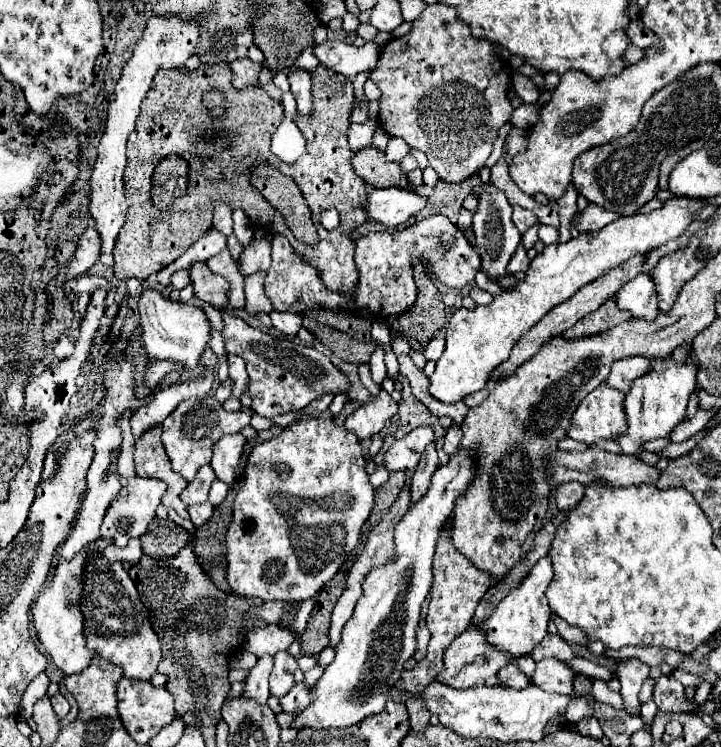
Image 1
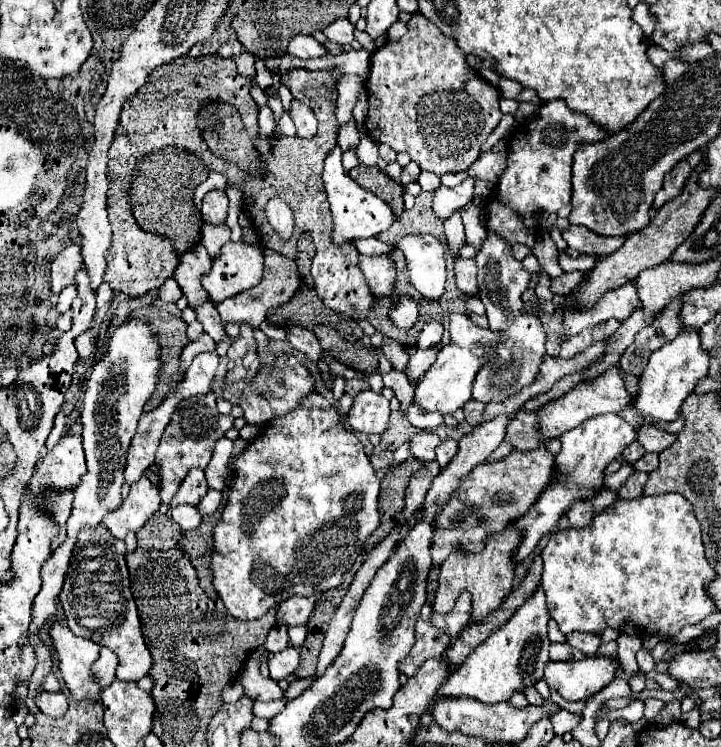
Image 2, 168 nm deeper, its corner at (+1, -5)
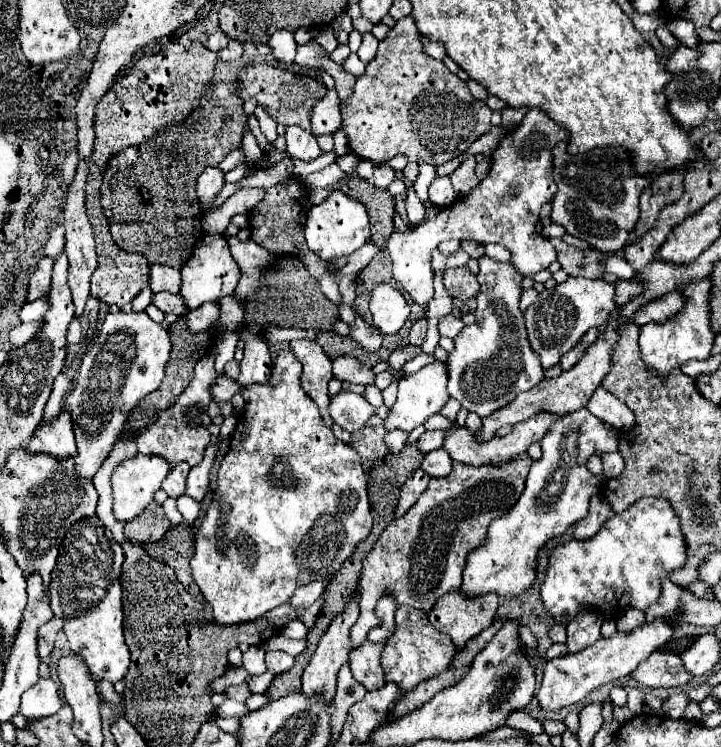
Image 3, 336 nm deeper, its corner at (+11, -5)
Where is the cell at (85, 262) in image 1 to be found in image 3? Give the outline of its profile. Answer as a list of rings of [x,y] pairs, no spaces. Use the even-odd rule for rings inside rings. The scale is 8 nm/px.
[[[42,258],[28,282],[28,296],[26,296],[26,302],[32,302],[32,300],[38,300],[38,298],[44,298],[48,292],[50,292],[50,282],[52,282],[52,264],[54,260],[52,258]]]

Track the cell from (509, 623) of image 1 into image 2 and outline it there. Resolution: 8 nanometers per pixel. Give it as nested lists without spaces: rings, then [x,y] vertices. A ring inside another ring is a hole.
[[[542,586],[534,590],[534,596],[514,612],[514,616],[494,632],[494,636],[488,636],[474,652],[460,664],[458,670],[454,670],[448,678],[448,682],[440,688],[438,698],[442,696],[470,696],[486,704],[494,702],[506,702],[512,692],[522,692],[522,688],[532,686],[538,678],[542,678],[544,664],[548,658],[548,646],[552,644],[546,634],[546,624],[550,616],[546,610],[546,600]]]

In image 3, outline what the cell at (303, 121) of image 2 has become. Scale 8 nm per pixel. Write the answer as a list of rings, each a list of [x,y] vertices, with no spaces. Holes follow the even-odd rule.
[[[288,126],[286,128],[286,144],[288,144],[288,156],[296,160],[316,160],[322,150],[316,142],[316,136],[302,130],[300,126]]]

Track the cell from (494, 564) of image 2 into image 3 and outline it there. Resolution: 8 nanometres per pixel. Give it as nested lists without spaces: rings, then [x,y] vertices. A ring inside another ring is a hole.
[[[452,592],[440,598],[440,604],[432,608],[428,620],[436,630],[448,634],[456,648],[464,648],[468,640],[494,622],[496,610],[498,598],[494,594],[466,598],[460,592]]]

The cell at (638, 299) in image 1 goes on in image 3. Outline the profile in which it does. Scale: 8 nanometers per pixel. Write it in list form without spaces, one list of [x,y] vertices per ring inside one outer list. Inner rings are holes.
[[[568,278],[562,284],[556,284],[554,290],[544,290],[538,294],[538,304],[530,304],[524,310],[524,324],[528,332],[528,342],[532,350],[540,356],[540,364],[544,370],[556,366],[560,356],[572,350],[580,342],[580,338],[592,328],[602,326],[614,306],[614,286],[604,280],[590,278]]]

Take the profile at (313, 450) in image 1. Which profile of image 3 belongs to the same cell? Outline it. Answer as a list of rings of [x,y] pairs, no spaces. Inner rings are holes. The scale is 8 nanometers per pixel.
[[[278,350],[278,356],[274,360],[274,366],[272,366],[272,376],[268,382],[264,384],[250,384],[250,386],[242,386],[238,384],[236,380],[228,378],[226,374],[220,374],[216,378],[216,382],[210,386],[210,394],[216,402],[230,401],[234,394],[242,394],[244,396],[244,412],[236,424],[236,430],[234,434],[230,436],[230,450],[228,454],[224,456],[222,460],[222,466],[218,470],[218,488],[212,496],[212,502],[206,510],[206,516],[202,518],[202,524],[200,528],[196,530],[196,536],[194,536],[194,556],[190,560],[192,564],[192,576],[200,588],[200,592],[204,594],[206,602],[212,606],[212,614],[214,614],[214,620],[222,626],[234,626],[234,624],[244,624],[244,622],[252,622],[260,616],[264,616],[266,612],[270,612],[272,608],[280,606],[280,604],[286,604],[294,590],[304,586],[304,584],[310,584],[312,580],[326,580],[326,578],[332,578],[340,566],[350,558],[350,554],[354,552],[356,544],[360,540],[364,540],[370,530],[372,530],[372,514],[370,514],[370,504],[368,504],[368,494],[366,494],[366,476],[364,476],[364,470],[362,470],[362,462],[360,462],[360,456],[358,452],[336,440],[332,430],[324,426],[324,422],[320,420],[320,410],[316,408],[316,404],[304,394],[302,386],[300,386],[300,374],[302,374],[302,364],[296,360],[296,356],[290,352],[290,350]]]

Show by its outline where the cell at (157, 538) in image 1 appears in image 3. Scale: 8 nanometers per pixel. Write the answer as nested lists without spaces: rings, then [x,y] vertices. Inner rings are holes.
[[[150,502],[148,508],[144,508],[144,512],[136,520],[124,524],[124,534],[130,542],[146,544],[146,542],[158,542],[168,528],[170,520],[166,518],[162,506]]]

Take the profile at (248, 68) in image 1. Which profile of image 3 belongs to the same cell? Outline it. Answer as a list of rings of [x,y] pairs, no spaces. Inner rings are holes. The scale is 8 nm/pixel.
[[[230,40],[228,46],[218,52],[218,58],[222,58],[222,60],[236,60],[240,56],[242,56],[242,44],[236,40]]]

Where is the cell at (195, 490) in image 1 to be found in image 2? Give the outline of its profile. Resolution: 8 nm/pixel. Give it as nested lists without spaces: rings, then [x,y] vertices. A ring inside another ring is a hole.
[[[192,468],[188,472],[188,476],[184,478],[178,494],[172,498],[172,504],[198,504],[206,492],[208,492],[208,484],[204,478],[204,470],[200,468]]]

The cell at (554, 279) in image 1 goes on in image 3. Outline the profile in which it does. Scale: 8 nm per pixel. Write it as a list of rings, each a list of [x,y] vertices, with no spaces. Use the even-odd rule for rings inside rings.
[[[432,362],[432,364],[424,366],[422,370],[402,378],[398,384],[396,404],[390,408],[390,414],[384,420],[384,428],[388,432],[390,430],[402,430],[402,432],[410,434],[416,426],[424,424],[428,416],[440,412],[440,408],[448,402],[450,394],[446,390],[446,382],[448,382],[448,370],[446,370],[444,362]]]

